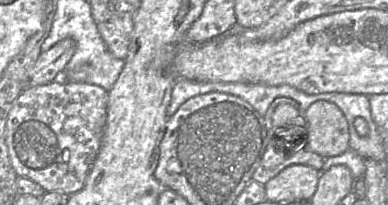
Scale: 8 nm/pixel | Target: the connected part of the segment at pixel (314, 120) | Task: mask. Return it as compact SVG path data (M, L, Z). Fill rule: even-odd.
M324 100L316 101L307 109L306 116L306 150L324 159L348 150L348 122L337 105Z

